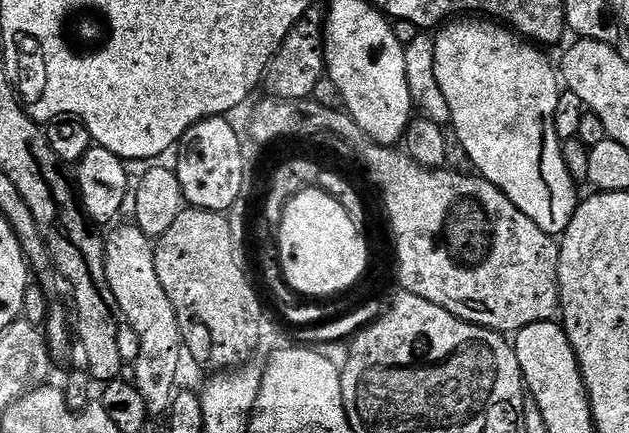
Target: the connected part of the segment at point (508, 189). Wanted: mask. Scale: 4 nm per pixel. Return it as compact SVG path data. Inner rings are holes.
M457 19L436 34L435 79L439 79L439 91L443 91L443 99L447 99L451 129L457 132L457 141L477 168L474 170L503 191L527 219L557 239L571 223L579 196L561 154L563 141L557 137L553 123L563 85L554 62L552 65L540 52L544 53L536 44L500 23L489 19Z

